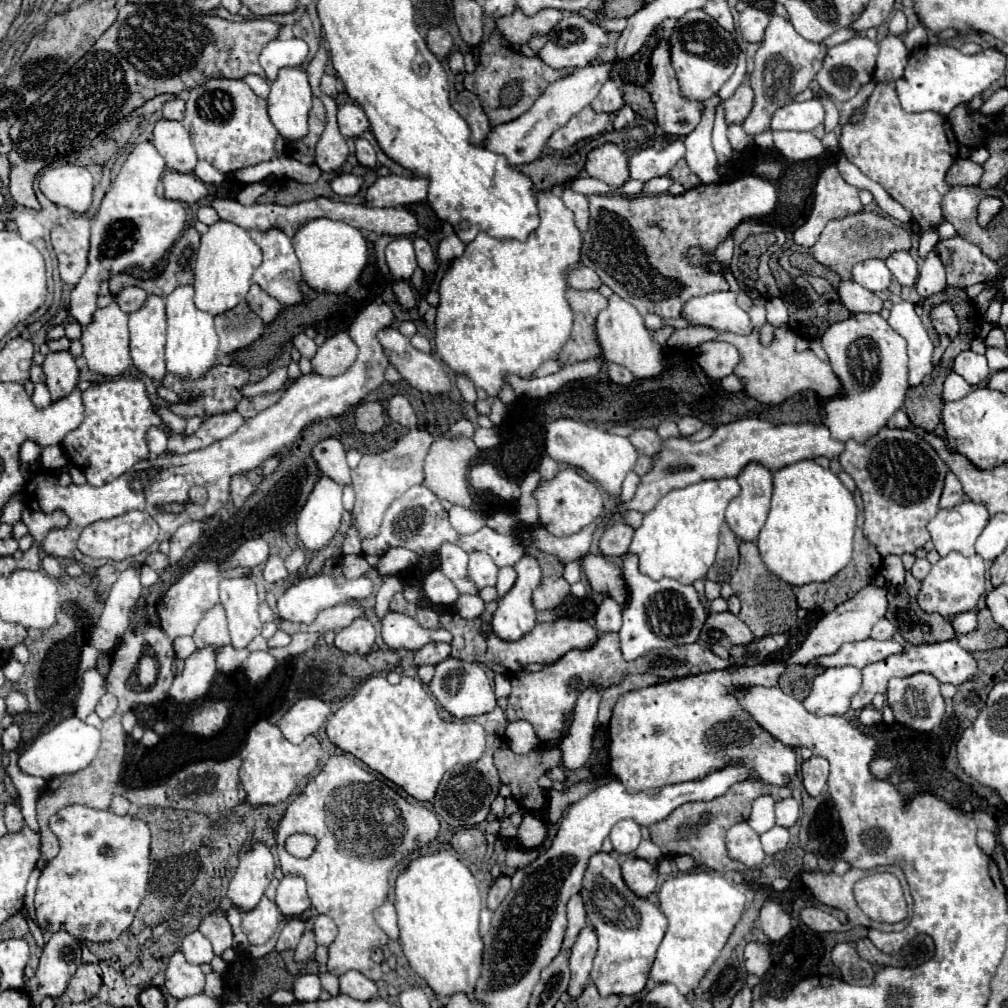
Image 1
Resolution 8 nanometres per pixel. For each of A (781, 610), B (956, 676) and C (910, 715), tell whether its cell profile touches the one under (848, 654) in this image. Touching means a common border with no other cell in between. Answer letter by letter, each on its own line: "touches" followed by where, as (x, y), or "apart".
A: apart
B: touches (883, 658)
C: apart

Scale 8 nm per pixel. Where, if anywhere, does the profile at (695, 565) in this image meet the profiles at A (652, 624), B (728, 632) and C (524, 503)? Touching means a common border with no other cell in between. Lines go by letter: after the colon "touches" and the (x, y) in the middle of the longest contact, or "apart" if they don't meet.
A: touches (656, 579)
B: apart
C: apart

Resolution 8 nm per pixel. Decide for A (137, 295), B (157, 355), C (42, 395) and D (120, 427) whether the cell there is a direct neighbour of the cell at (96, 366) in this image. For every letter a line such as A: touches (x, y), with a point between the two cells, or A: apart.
A: touches (121, 308)
B: touches (129, 342)
C: apart
D: touches (117, 376)

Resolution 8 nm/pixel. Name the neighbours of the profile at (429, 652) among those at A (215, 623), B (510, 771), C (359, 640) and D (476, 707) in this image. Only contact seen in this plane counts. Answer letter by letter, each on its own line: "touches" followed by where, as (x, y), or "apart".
A: apart
B: apart
C: apart
D: touches (442, 661)

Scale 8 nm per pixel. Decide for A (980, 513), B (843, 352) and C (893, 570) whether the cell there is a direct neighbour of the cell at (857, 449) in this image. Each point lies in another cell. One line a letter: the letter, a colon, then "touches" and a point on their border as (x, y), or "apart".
A: touches (927, 524)
B: touches (868, 439)
C: touches (892, 554)

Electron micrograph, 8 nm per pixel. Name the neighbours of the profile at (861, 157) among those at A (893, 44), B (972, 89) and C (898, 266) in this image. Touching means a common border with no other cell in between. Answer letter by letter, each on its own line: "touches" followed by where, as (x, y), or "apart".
A: touches (885, 83)
B: touches (914, 112)
C: apart

